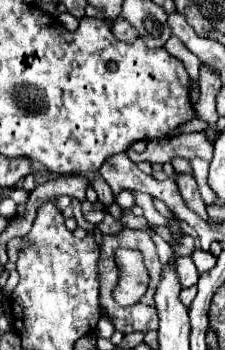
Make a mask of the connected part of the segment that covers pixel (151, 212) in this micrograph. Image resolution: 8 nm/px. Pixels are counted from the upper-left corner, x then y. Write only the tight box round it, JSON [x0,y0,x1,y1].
[133,191,171,226]

